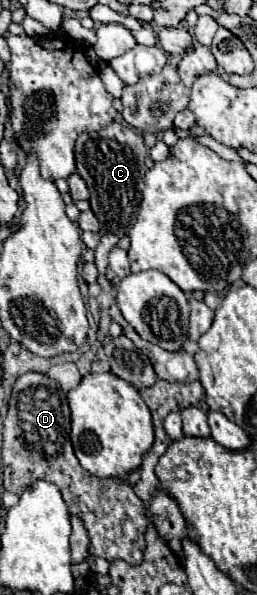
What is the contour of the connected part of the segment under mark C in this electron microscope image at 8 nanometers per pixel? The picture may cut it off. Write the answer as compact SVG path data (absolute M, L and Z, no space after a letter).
M110 123L108 127L94 133L82 133L76 141L76 171L90 189L90 207L100 221L100 245L94 249L94 253L96 253L96 267L100 273L98 281L104 291L110 291L110 283L104 277L108 265L108 251L118 243L120 237L124 237L130 231L134 219L138 217L138 207L144 189L146 157L148 147L144 151L142 135L120 123Z

